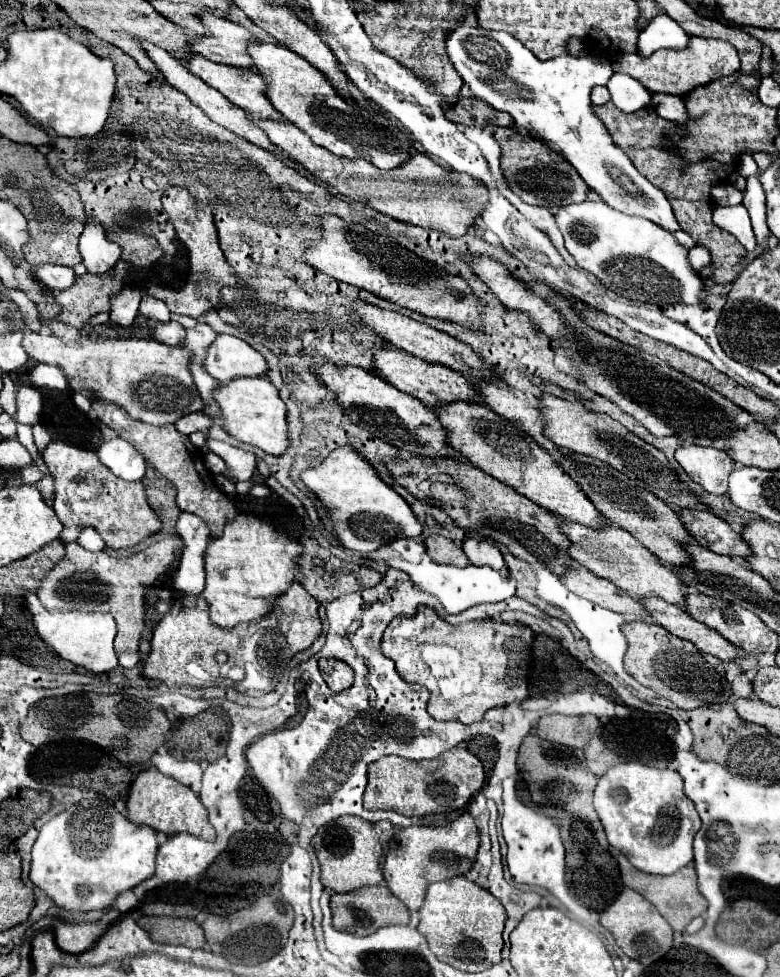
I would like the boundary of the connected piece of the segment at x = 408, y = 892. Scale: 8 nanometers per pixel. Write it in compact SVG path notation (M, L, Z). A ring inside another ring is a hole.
M465 812L455 822L439 828L431 826L409 826L395 830L395 836L389 844L389 852L383 864L383 876L389 890L407 904L407 908L419 910L425 900L425 890L431 882L449 880L463 876L471 870L479 848L479 832L473 816Z

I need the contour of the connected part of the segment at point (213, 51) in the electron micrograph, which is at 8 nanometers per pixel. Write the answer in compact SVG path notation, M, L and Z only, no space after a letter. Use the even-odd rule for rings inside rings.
M203 14L201 20L211 30L211 36L197 36L191 42L193 52L199 52L201 56L219 64L257 72L249 56L249 46L253 42L261 42L257 36L235 22L217 18L213 14Z

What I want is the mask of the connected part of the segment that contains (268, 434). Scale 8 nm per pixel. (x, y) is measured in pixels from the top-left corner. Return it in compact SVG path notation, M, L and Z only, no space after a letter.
M237 378L235 382L227 382L215 390L213 398L223 410L227 430L237 440L257 446L273 456L283 456L287 452L287 408L279 396L279 390L269 382L269 378Z

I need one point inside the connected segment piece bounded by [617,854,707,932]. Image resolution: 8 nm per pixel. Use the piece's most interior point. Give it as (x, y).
(676, 897)

